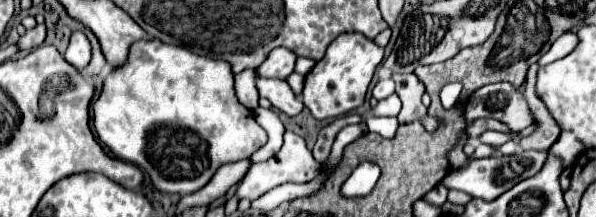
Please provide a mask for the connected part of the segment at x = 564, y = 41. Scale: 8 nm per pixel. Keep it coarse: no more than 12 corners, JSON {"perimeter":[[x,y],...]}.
{"perimeter":[[563,33],[551,49],[537,61],[553,63],[577,45],[575,33]]}

